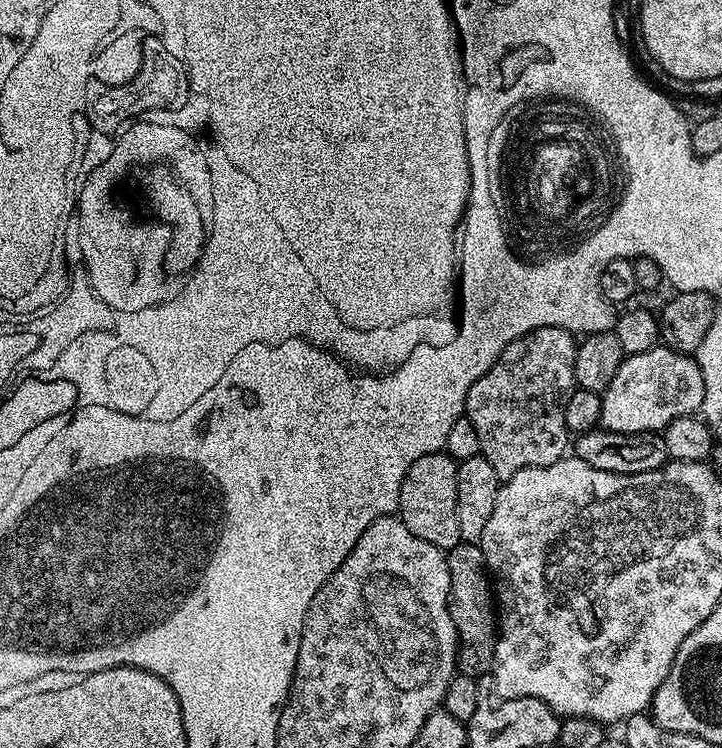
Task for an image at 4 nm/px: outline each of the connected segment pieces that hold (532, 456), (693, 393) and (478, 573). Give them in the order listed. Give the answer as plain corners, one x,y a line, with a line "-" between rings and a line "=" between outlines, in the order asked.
535,328
522,338
510,342
510,346
502,350
498,362
494,362
494,366
470,386
464,403
464,415
470,422
474,422
480,455
486,458
486,462
490,462
490,466
494,466
501,478
518,474
518,470
530,466
550,466
550,462
564,459
569,451
566,402
576,388
574,358
577,343
577,337
564,328
=
655,346
644,353
625,355
618,374
602,393
600,427
608,432
663,433
668,424
683,416
696,416
704,407
706,386
700,363
689,353
=
462,542
447,549
450,570
448,609
456,627
458,641
458,668
465,676
483,677
489,671
496,649
498,608
494,603
494,585
488,575
488,567
479,543

